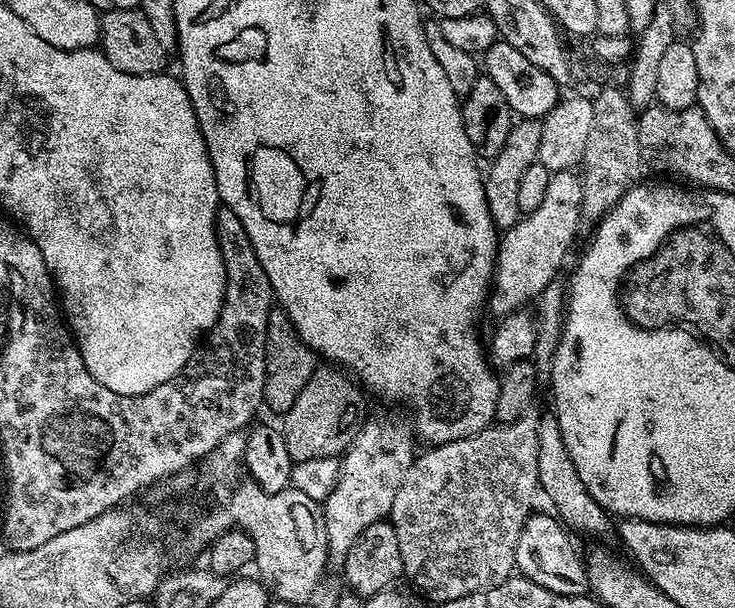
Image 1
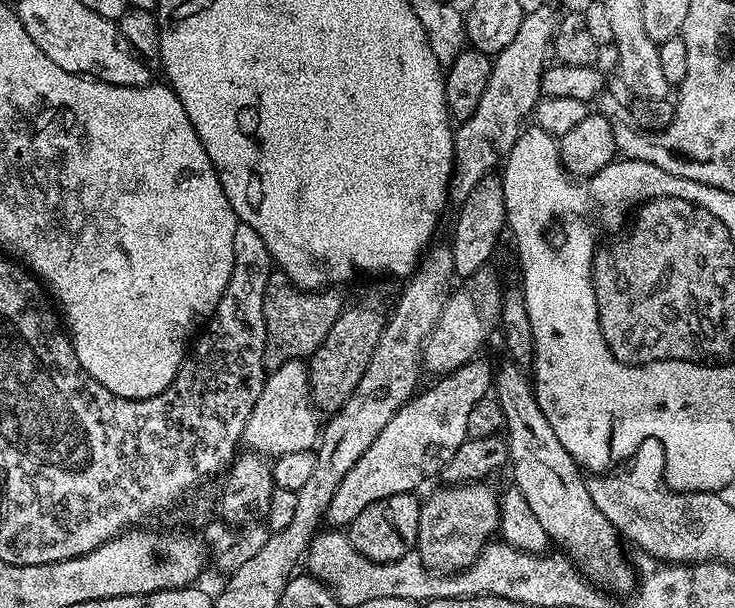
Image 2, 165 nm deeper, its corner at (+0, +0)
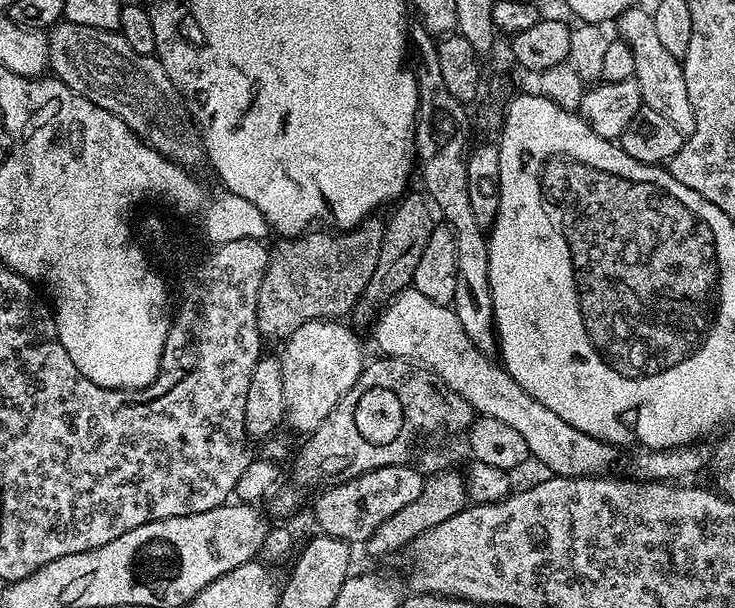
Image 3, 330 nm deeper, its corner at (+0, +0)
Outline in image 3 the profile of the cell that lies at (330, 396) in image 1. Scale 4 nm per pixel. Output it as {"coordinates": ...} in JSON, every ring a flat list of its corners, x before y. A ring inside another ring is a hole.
{"coordinates":[[412,190,401,196,395,207,391,209,392,217,387,217,382,234,382,246,378,250,378,262,374,266,374,274,370,274,370,282,363,294,365,301,369,300,377,306,397,296,403,288,412,287,414,270,418,267,419,259,422,258,422,250,426,250,426,242,430,242,430,234,434,227,433,209,429,201,419,191,417,192]]}

